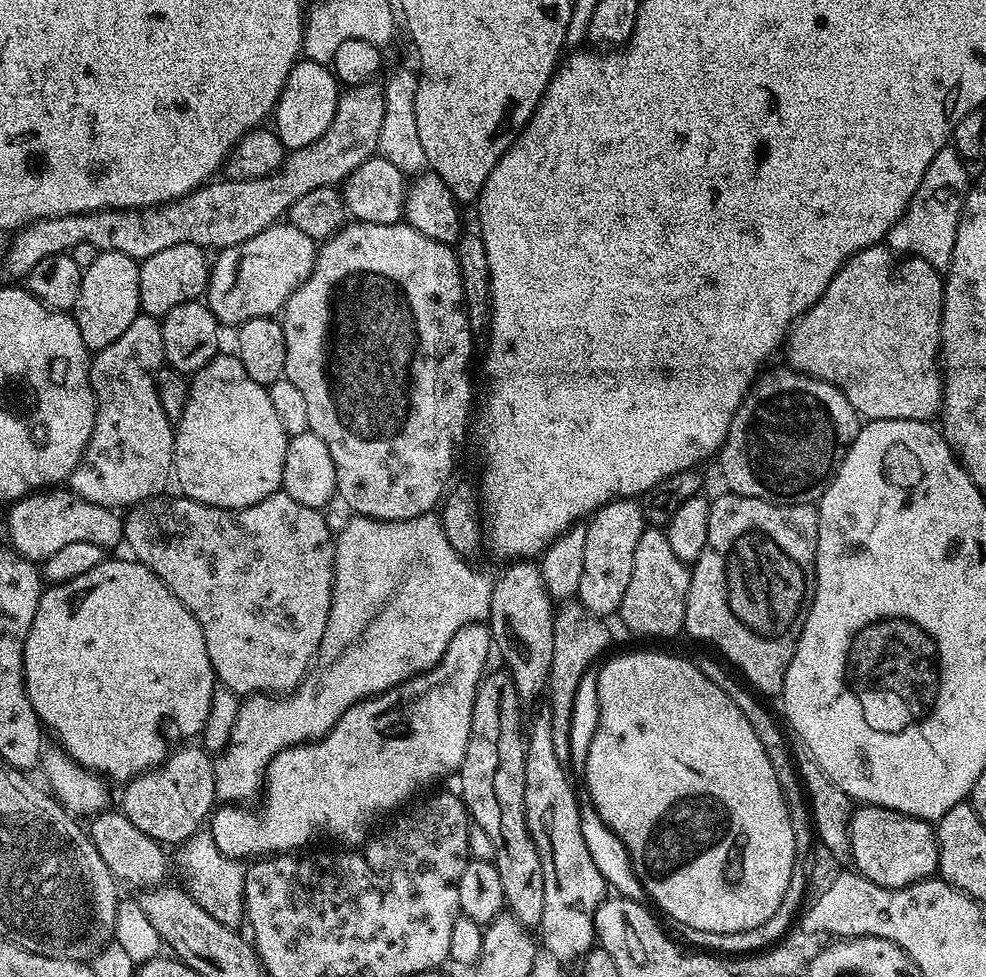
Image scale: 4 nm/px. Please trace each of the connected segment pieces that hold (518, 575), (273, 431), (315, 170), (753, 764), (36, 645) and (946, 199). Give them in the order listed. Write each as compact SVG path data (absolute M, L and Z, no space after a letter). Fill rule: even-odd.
M525 558L509 563L508 568L492 584L492 597L490 598L490 614L486 621L491 634L492 643L498 649L498 656L504 659L503 667L512 676L516 692L521 701L528 702L536 695L545 691L550 662L554 658L554 602L549 596L546 586L542 582L539 563Z
M217 354L210 362L206 362L206 366L191 373L186 410L182 410L182 418L174 428L176 445L172 467L175 483L180 483L179 491L194 502L219 508L245 508L281 491L290 432L284 429L280 421L280 412L268 393L271 391L250 378L239 356L224 355Z
M379 83L358 84L348 86L340 93L338 110L334 112L334 122L330 122L330 130L318 138L318 142L310 142L310 146L293 148L285 155L284 165L273 176L254 178L253 180L217 179L209 182L203 188L196 188L189 196L180 200L172 200L169 204L160 204L157 208L108 208L104 212L83 212L69 216L55 216L45 220L36 220L31 226L21 228L11 237L7 245L8 253L4 256L4 272L13 276L13 281L23 281L42 262L42 258L50 258L50 254L59 252L71 253L74 246L86 242L99 252L117 252L126 254L138 262L150 258L150 254L158 254L158 250L166 250L179 244L193 244L205 250L219 250L238 246L238 242L246 242L246 238L254 238L262 230L277 223L287 213L288 209L302 198L302 194L310 194L310 190L330 188L343 185L344 180L362 162L366 162L378 152L378 138L382 134L382 122L386 114L384 105L385 89L379 88Z
M628 652L625 656L616 656L613 660L607 660L603 661L603 664L605 663L604 669L601 670L600 677L596 680L596 700L600 703L600 717L596 720L596 733L593 734L592 741L588 744L588 757L584 760L584 772L588 775L586 785L589 794L592 795L598 815L604 820L606 826L625 844L633 870L636 872L641 886L644 887L647 899L649 901L652 899L670 919L676 920L677 925L694 926L694 930L706 930L714 934L738 934L742 930L754 930L754 926L762 926L762 922L766 922L766 918L770 918L774 914L774 910L778 910L778 906L782 906L782 898L790 886L792 873L797 871L798 868L798 864L796 864L798 853L794 846L794 826L780 789L780 783L774 774L774 766L770 762L758 734L754 734L754 726L750 726L746 714L742 714L742 710L738 710L736 703L721 688L714 686L714 682L710 682L710 678L706 678L706 674L702 674L695 663L691 664L690 661L683 660L680 656L671 656L668 652Z
M106 558L98 566L94 566L94 570L86 570L86 574L78 574L78 578L70 578L70 582L45 587L41 591L38 610L34 614L34 622L30 626L24 647L24 689L41 725L49 733L52 731L56 735L55 743L64 749L69 758L112 782L135 780L162 764L177 746L195 741L206 726L211 698L218 685L216 671L210 666L210 654L206 654L206 638L202 638L202 626L198 626L194 614L190 614L190 610L186 610L186 606L182 606L182 602L178 602L172 591L144 564L139 564L135 558L127 559Z
M949 146L938 150L938 154L934 154L934 162L930 162L930 166L926 169L926 174L922 174L922 186L914 190L914 198L910 198L910 206L889 230L886 237L887 247L897 254L922 258L930 262L930 266L937 268L941 274L947 273L954 258L954 242L958 234L960 216L964 212L964 199L968 197L970 187L968 168L969 165L958 155L955 147Z

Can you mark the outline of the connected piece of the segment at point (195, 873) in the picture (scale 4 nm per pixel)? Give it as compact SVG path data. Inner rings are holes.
M201 830L185 840L174 852L174 864L184 875L183 887L196 899L198 906L206 910L218 922L239 925L244 914L244 873L245 865L239 859L232 859L220 852L211 831ZM176 852L176 856L175 856Z

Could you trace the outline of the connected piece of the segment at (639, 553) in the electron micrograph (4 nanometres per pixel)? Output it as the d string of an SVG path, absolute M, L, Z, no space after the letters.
M660 526L645 527L642 538L638 538L638 547L634 550L634 570L630 573L626 594L622 594L618 619L636 636L681 635L691 577L689 565L682 563L678 554L674 554L674 550L670 550L667 531Z

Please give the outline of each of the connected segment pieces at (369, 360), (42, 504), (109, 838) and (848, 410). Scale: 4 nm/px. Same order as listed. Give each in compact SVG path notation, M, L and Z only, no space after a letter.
M352 220L319 245L314 270L308 275L306 282L299 284L294 294L290 294L290 298L284 303L282 325L286 354L283 375L296 387L296 392L304 403L304 416L308 419L307 431L322 438L330 450L330 458L333 459L336 471L336 491L339 499L344 499L355 515L369 516L375 520L418 518L433 511L445 499L446 489L449 487L448 479L451 478L452 467L456 464L456 451L459 450L464 435L467 432L469 435L470 417L473 415L472 380L468 377L468 363L472 360L474 333L464 309L462 274L458 270L455 251L434 238L426 238L426 234L414 230L407 222L375 224Z
M41 490L15 502L28 512L28 516L32 516L32 520L40 520L40 524L36 524L36 536L44 536L44 540L52 536L52 544L67 546L69 542L94 542L94 546L102 546L106 550L121 547L124 538L121 513L86 502L70 490Z
M105 810L97 812L91 817L90 835L98 854L102 854L102 862L110 870L110 874L116 877L121 885L129 884L135 890L147 890L150 888L159 888L165 883L168 876L168 864L170 868L170 856L166 853L165 845L160 844L154 838L142 834L130 818L124 816L123 811Z
M791 366L765 371L744 397L730 422L724 447L718 453L720 476L729 493L770 500L778 504L815 505L839 468L862 427L862 417L829 380L819 380Z

